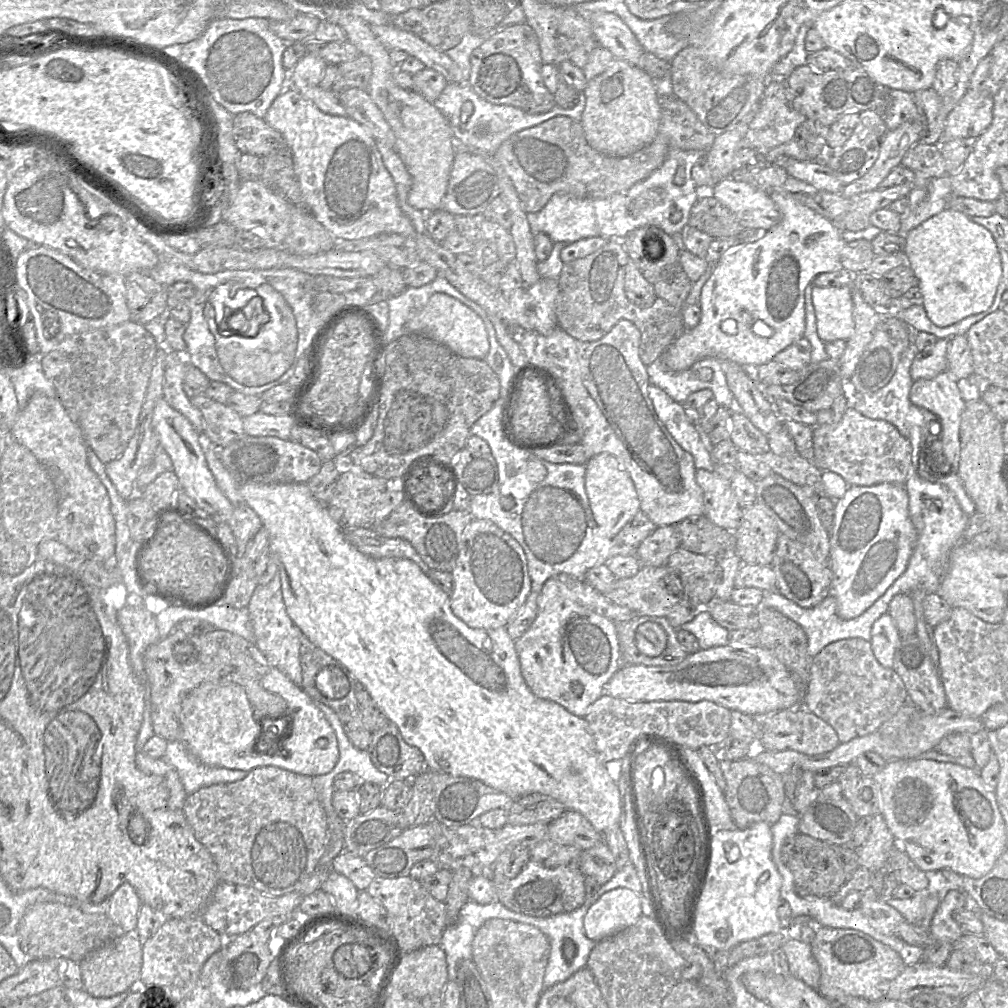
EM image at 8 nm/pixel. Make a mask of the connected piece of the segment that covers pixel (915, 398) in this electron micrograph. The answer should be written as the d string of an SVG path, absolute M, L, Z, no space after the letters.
M944 371L931 379L919 379L913 382L910 391L910 401L915 406L925 408L934 413L941 423L942 432L937 428L935 421L929 423L930 435L937 433L941 439L942 462L953 472L958 472L960 461L960 424L966 401L962 395L961 383L955 380L948 371Z

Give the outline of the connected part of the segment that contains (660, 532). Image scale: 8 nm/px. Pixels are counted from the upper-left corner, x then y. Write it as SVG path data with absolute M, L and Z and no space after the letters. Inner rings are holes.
M677 525L657 527L635 551L641 565L665 566L671 554L680 547Z

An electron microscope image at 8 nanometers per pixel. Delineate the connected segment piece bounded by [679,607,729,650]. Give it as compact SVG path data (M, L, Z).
M707 607L700 608L696 617L679 629L694 634L699 642L700 650L728 645L729 630L713 619Z

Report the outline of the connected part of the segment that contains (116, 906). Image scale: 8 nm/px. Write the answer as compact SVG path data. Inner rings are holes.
M129 883L121 884L110 897L109 918L126 933L135 933L142 902Z

